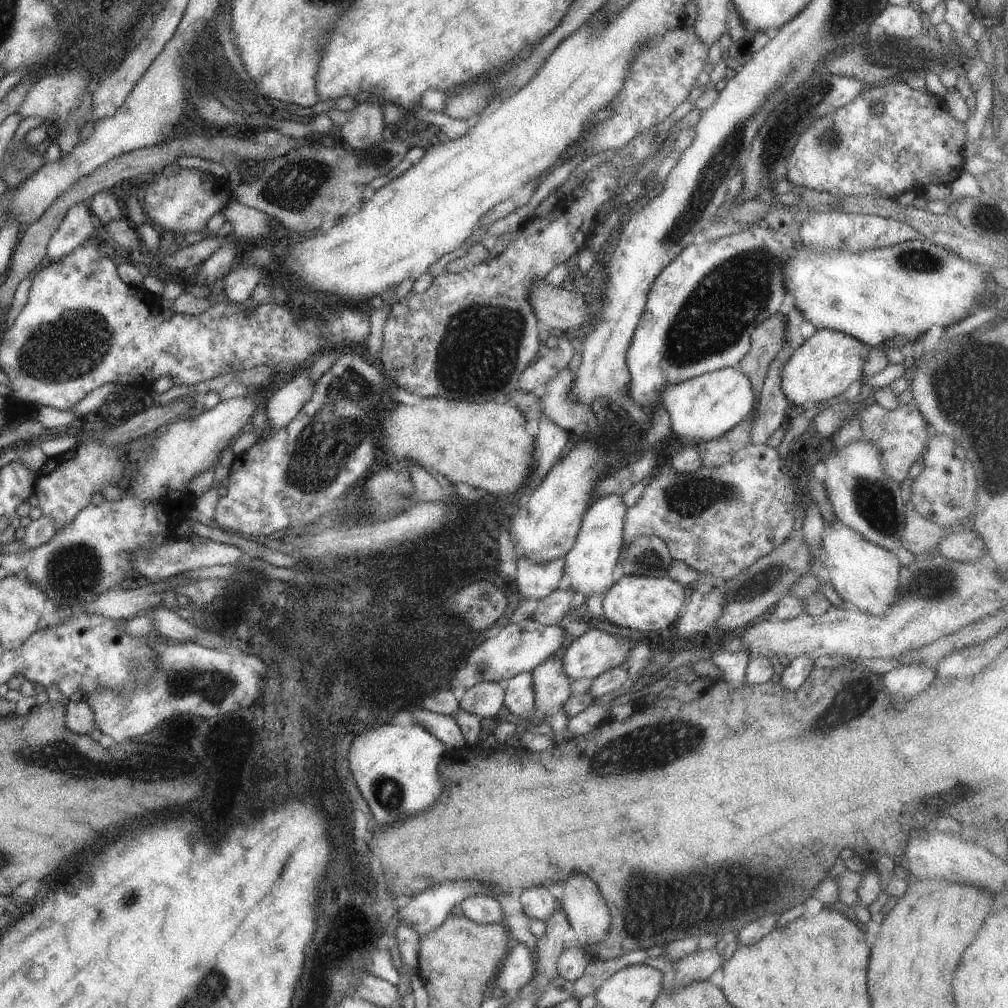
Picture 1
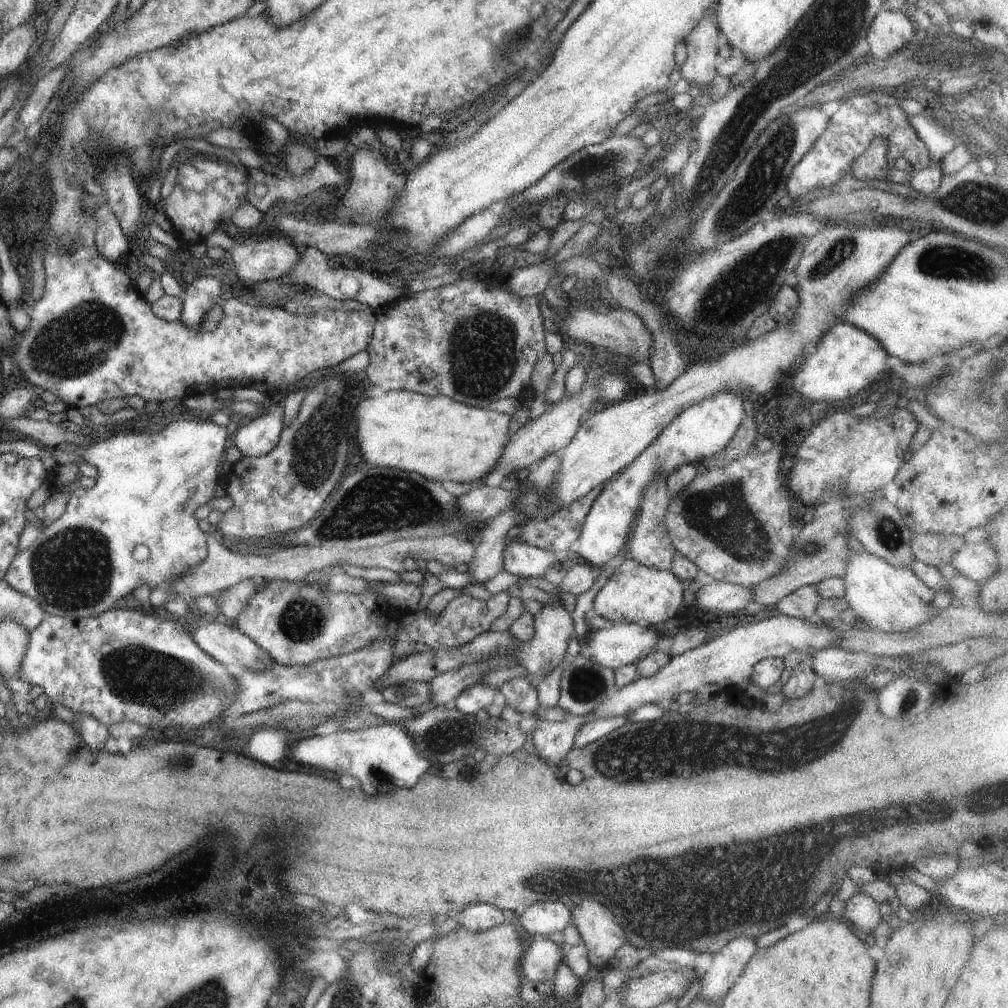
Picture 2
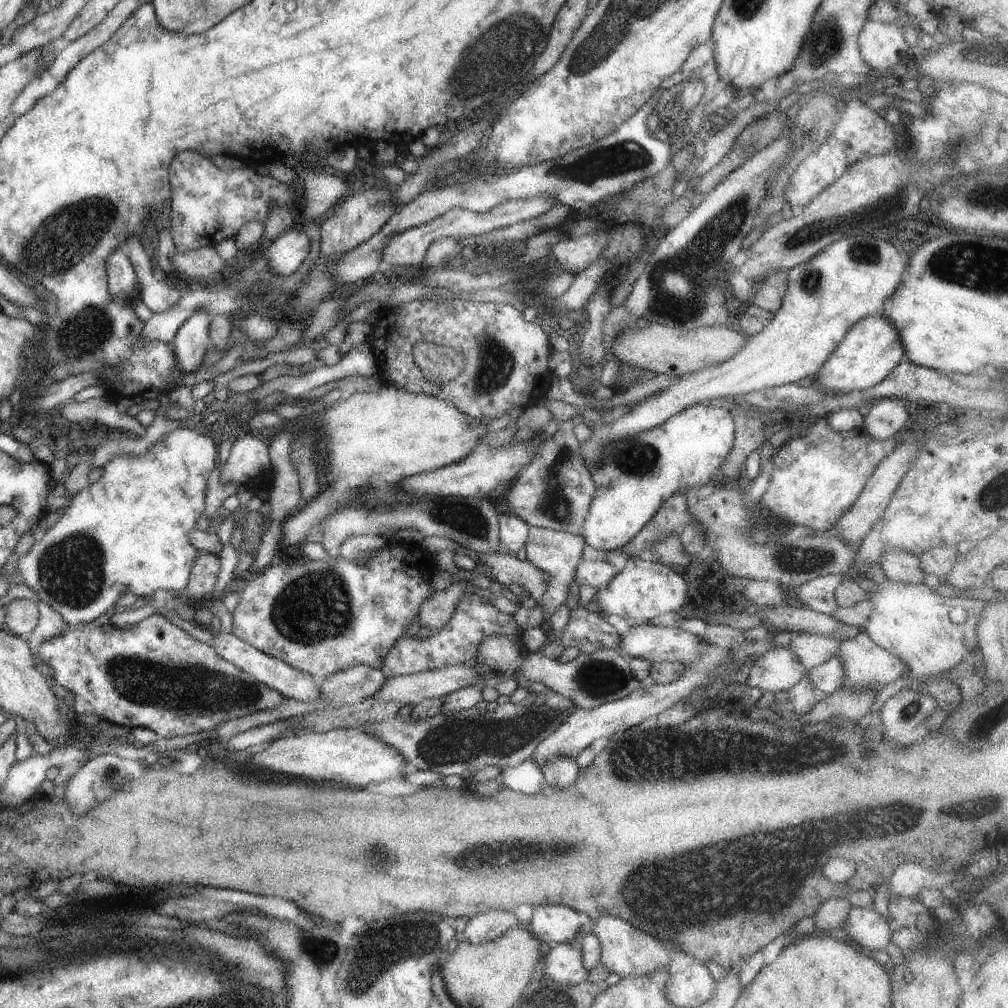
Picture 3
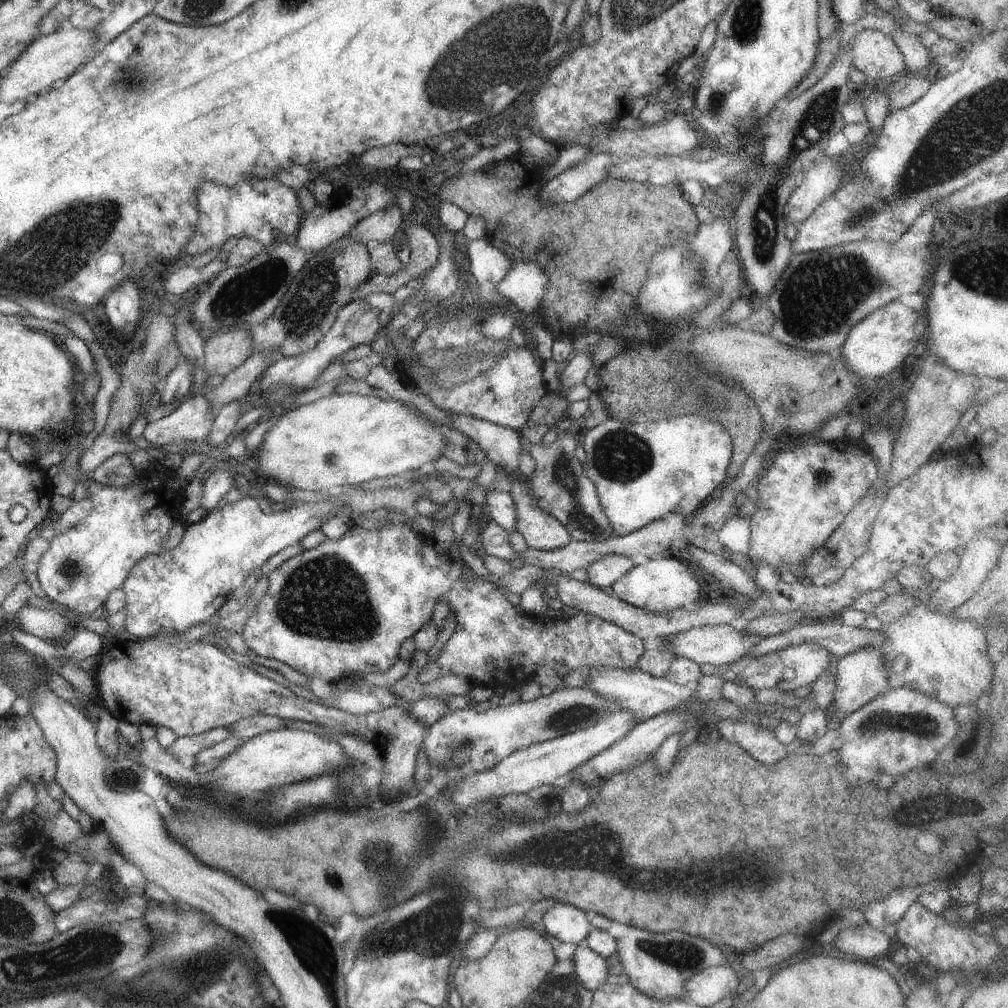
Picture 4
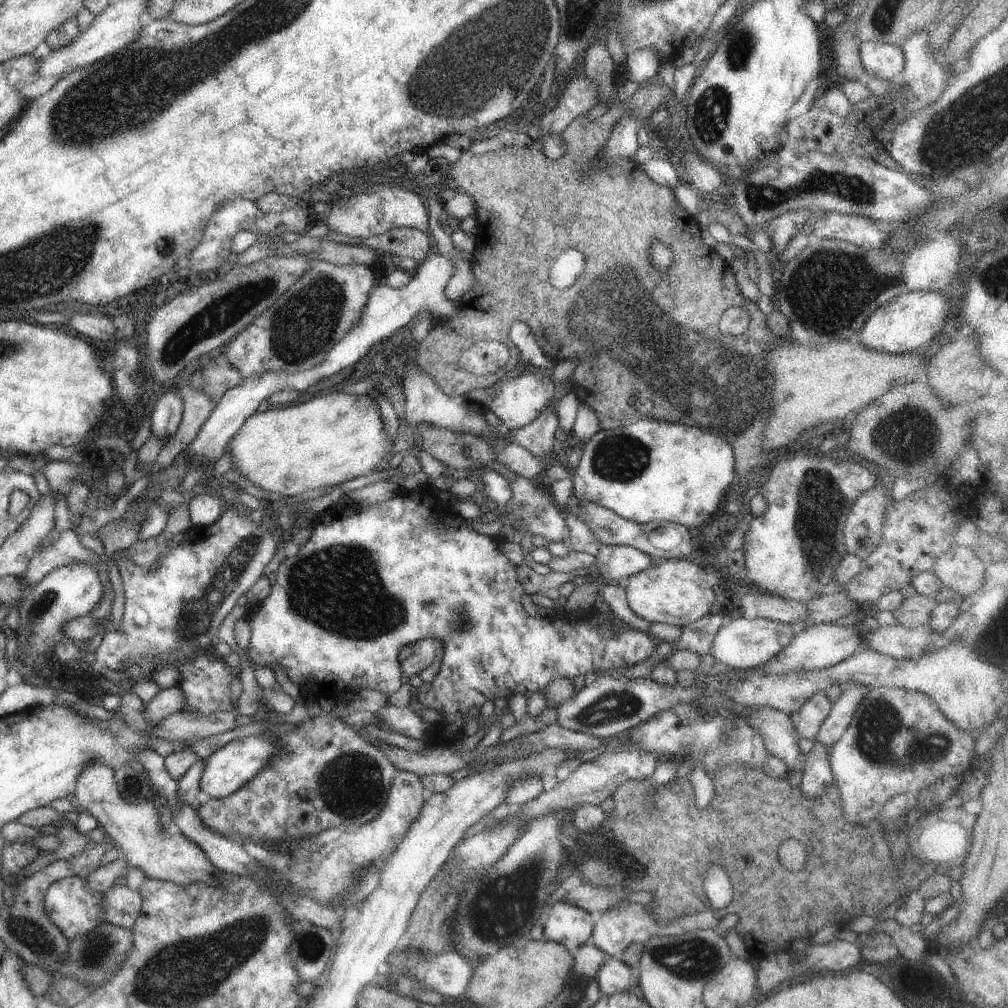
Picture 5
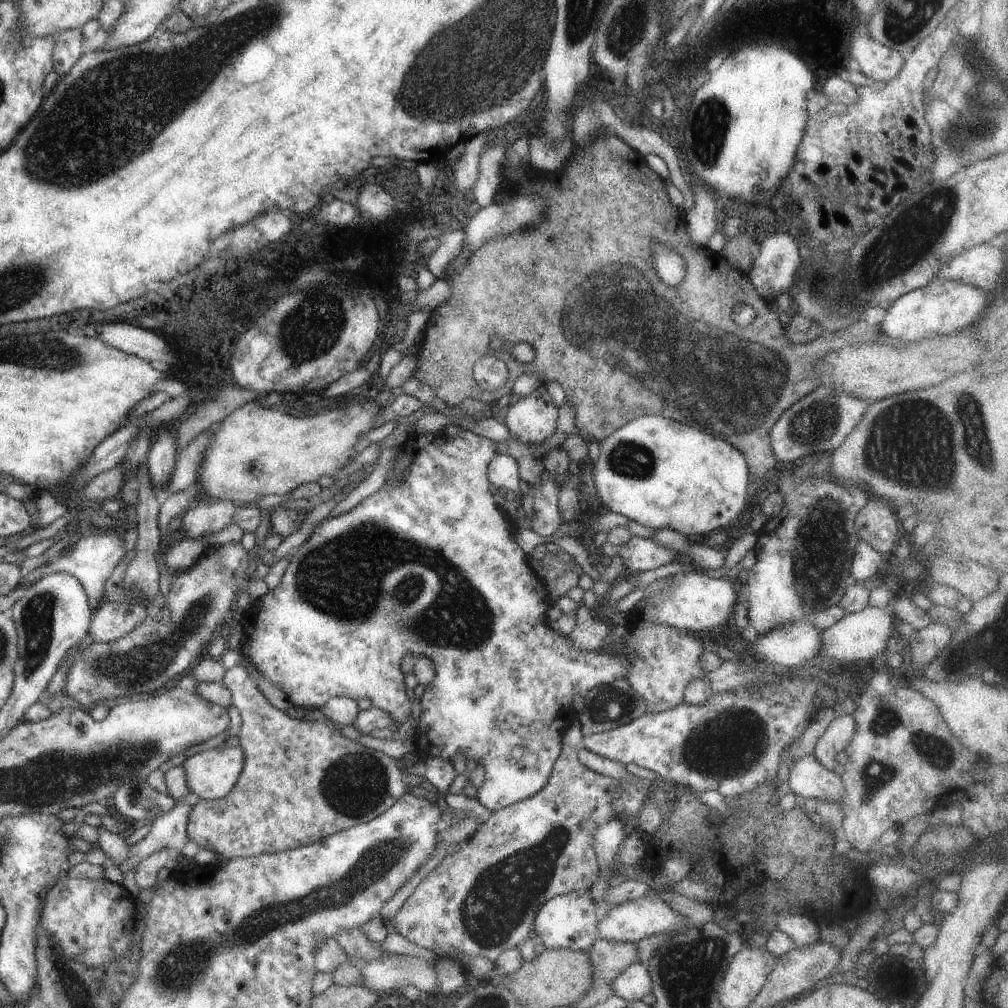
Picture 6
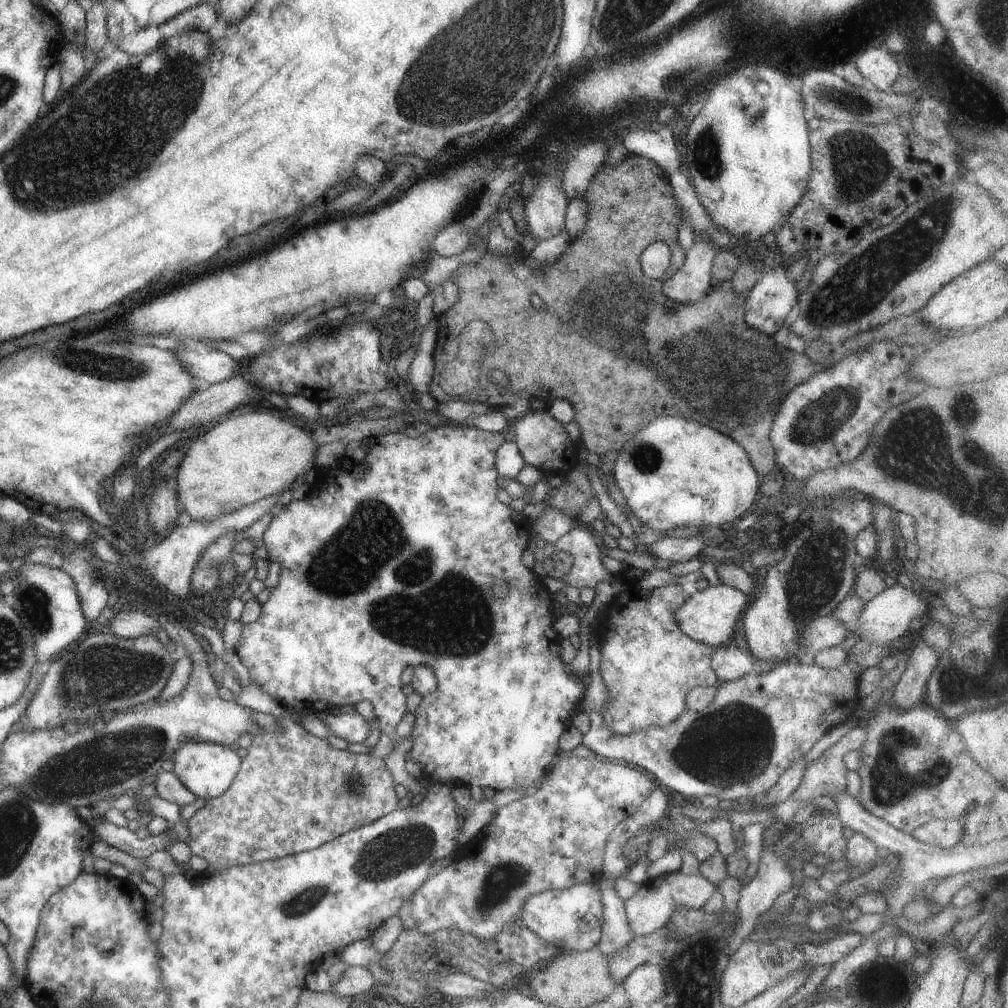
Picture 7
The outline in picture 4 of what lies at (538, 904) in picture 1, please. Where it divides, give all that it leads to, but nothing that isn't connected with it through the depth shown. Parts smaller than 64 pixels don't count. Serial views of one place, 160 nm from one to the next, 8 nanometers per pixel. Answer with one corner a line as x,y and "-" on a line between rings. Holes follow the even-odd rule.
555,903
547,909
536,927
542,933
551,934
559,942
571,942
576,945
592,930
588,913
563,903

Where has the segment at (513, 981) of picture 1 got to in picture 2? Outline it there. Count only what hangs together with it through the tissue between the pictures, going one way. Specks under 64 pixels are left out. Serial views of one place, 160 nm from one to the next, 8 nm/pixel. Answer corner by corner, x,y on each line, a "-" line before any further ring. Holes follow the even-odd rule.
547,937
539,941
532,940
519,961
518,971
523,982
553,981
555,970
564,963
566,950
564,944
553,942

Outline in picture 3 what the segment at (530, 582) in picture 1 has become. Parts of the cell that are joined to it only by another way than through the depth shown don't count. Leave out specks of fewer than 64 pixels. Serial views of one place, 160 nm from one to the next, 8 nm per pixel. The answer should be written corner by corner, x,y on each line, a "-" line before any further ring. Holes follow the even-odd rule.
497,511
498,538
500,552
515,555
519,548
524,546
527,529
530,527
516,514

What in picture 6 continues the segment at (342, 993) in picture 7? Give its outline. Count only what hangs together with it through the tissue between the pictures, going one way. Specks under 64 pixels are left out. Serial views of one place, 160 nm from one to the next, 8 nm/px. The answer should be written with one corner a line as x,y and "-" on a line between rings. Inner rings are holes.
388,954
359,968
360,986
376,993
393,990
397,995
399,988
411,984
421,995
435,994
439,983
433,967
434,964
415,956

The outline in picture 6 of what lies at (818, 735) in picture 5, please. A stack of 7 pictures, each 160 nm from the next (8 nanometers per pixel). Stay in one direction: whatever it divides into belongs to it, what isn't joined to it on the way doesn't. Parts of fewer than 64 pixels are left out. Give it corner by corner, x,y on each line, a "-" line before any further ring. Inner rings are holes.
838,712
815,743
812,755
828,771
833,771
835,756
849,744
856,726
851,715

